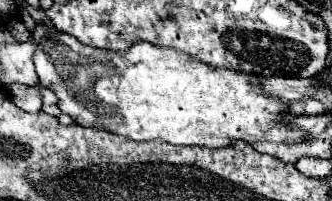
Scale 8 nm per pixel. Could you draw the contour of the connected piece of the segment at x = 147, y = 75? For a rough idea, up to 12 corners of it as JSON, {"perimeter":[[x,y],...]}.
{"perimeter":[[36,24],[40,84],[78,126],[228,146],[304,138],[248,74]]}

